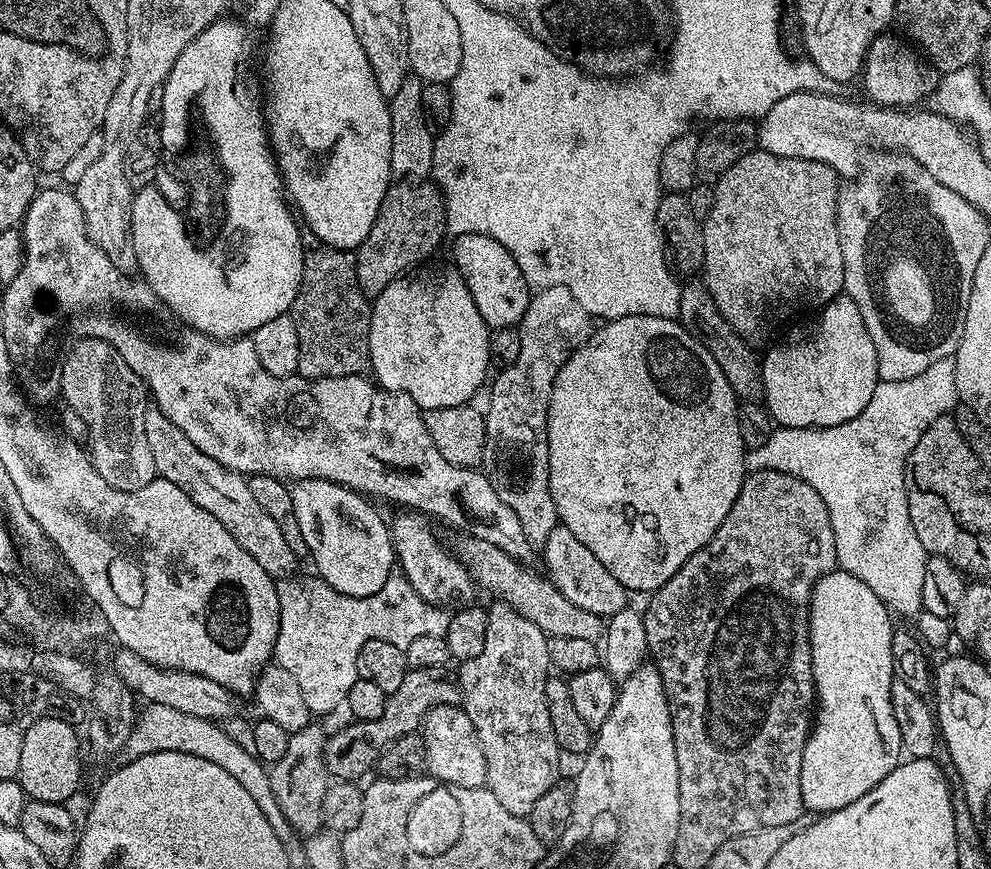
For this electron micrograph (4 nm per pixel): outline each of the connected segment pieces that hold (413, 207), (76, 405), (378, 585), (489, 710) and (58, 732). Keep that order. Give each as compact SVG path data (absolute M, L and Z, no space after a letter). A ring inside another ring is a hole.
M396 182L389 187L386 198L382 198L382 206L378 210L378 218L374 218L374 226L370 226L370 234L355 249L356 258L356 281L360 284L360 289L369 298L376 297L385 286L395 280L398 276L403 276L409 271L423 256L432 256L440 248L440 243L446 237L446 206L444 205L444 195L432 182Z
M77 339L67 349L59 365L60 391L63 403L76 410L86 422L86 444L90 449L94 470L106 478L111 488L133 492L142 490L142 486L157 479L144 425L144 410L149 407L150 393L125 353L123 356L120 352L123 351L107 340Z
M296 480L291 489L294 518L298 518L302 538L308 547L308 556L316 563L315 571L319 579L325 580L334 591L341 592L343 596L354 598L366 598L382 590L388 577L393 575L396 554L389 525L367 504L369 501L361 493L354 492L334 480Z
M492 602L496 604L487 605L486 611L488 621L486 622L486 638L482 650L478 654L474 654L474 658L463 661L459 665L460 676L458 675L458 683L460 685L460 699L464 712L470 718L470 722L474 722L474 730L478 734L478 742L482 742L482 754L486 757L486 774L488 775L487 787L494 794L494 798L498 798L498 802L502 802L502 806L506 806L506 810L510 810L515 816L527 817L529 812L534 808L534 802L545 794L546 790L552 786L558 779L556 767L560 764L560 756L562 757L562 749L558 746L558 742L554 738L554 726L550 726L550 710L546 706L546 694L544 693L544 684L550 678L550 661L548 659L548 637L542 630L538 630L538 626L534 626L534 622L530 622L530 618L526 618L514 610L509 604L503 602Z
M49 714L33 719L22 732L22 758L18 758L16 771L25 797L67 805L80 788L80 746L82 750L81 737L76 737L75 730L66 721Z

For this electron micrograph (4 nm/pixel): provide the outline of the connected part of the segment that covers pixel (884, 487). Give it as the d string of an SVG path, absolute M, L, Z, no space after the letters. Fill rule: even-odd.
M955 359L939 360L934 362L934 366L930 366L930 370L924 370L922 374L918 374L918 378L910 378L902 382L881 380L880 383L874 386L874 395L871 396L870 402L866 402L866 410L862 410L862 414L858 414L858 418L850 418L838 426L826 426L825 428L773 427L772 432L769 434L766 442L762 443L762 446L747 449L744 457L744 466L748 472L774 470L775 472L785 472L794 478L802 478L806 482L810 482L810 486L814 486L814 490L818 490L818 494L822 494L822 502L826 502L826 510L830 510L830 522L834 526L834 538L836 539L837 565L843 571L854 574L859 580L866 582L866 586L870 586L870 590L874 590L874 594L878 594L878 598L888 609L896 610L896 607L900 604L900 588L919 590L922 586L922 578L926 578L926 562L929 558L929 553L924 551L922 542L918 542L918 534L910 522L908 491L904 485L904 470L908 466L908 455L914 450L914 446L918 446L918 438L922 438L926 426L930 426L930 422L934 422L939 416L949 415L957 407L957 404Z

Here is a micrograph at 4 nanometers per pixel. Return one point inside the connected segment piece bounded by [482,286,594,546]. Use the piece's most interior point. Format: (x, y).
(555, 326)

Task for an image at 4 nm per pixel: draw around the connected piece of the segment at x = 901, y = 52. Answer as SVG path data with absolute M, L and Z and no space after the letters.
M892 35L879 36L870 46L868 56L864 59L862 81L864 80L864 88L868 91L867 99L871 103L908 110L916 106L919 100L927 101L936 91L938 72L911 43L905 42L899 35Z

